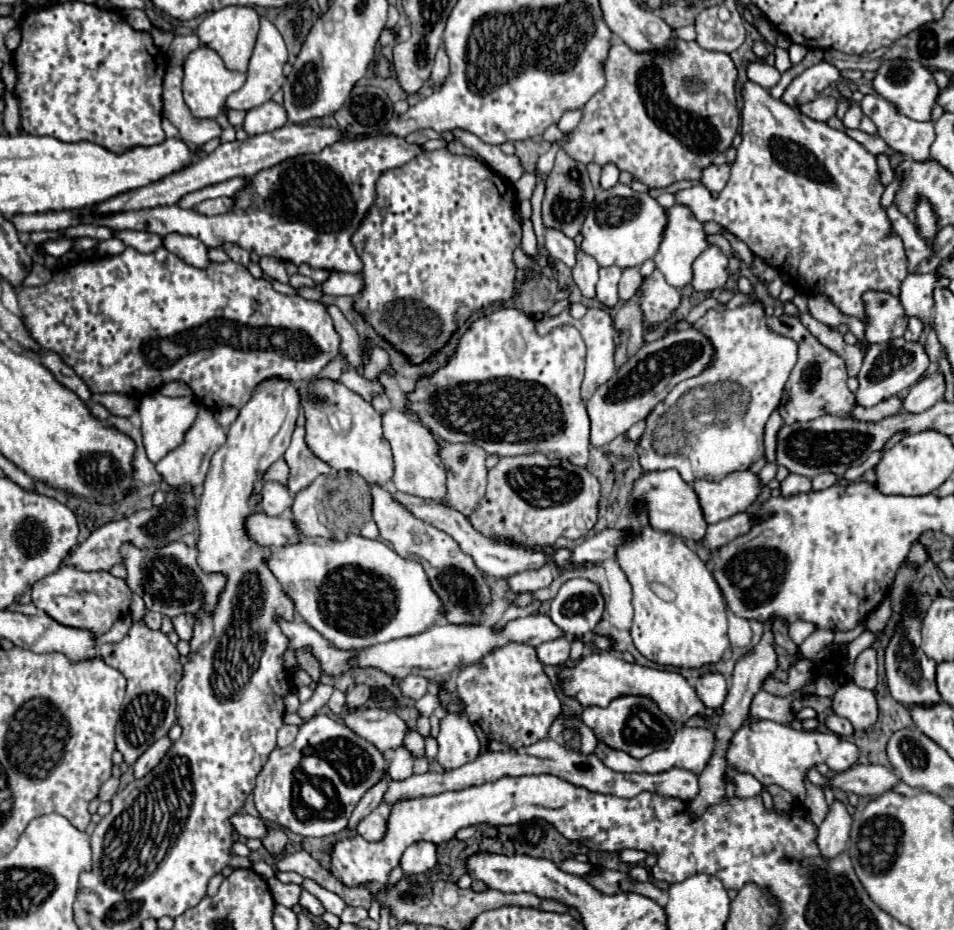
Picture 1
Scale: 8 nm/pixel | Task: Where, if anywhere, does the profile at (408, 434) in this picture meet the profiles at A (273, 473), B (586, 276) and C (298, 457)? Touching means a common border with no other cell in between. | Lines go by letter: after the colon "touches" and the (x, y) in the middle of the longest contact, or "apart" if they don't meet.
A: apart
B: apart
C: apart

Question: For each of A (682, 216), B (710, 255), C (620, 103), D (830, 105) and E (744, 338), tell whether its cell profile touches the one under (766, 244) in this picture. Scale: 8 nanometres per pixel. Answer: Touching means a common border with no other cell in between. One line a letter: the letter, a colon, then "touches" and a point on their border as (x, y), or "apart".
A: touches (691, 211)
B: apart
C: touches (739, 111)
D: touches (811, 117)
E: apart

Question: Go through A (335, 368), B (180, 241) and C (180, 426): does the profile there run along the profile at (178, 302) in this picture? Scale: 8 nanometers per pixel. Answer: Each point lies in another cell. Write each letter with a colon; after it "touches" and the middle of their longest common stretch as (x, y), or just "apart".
A: touches (326, 365)
B: touches (184, 261)
C: touches (148, 393)

